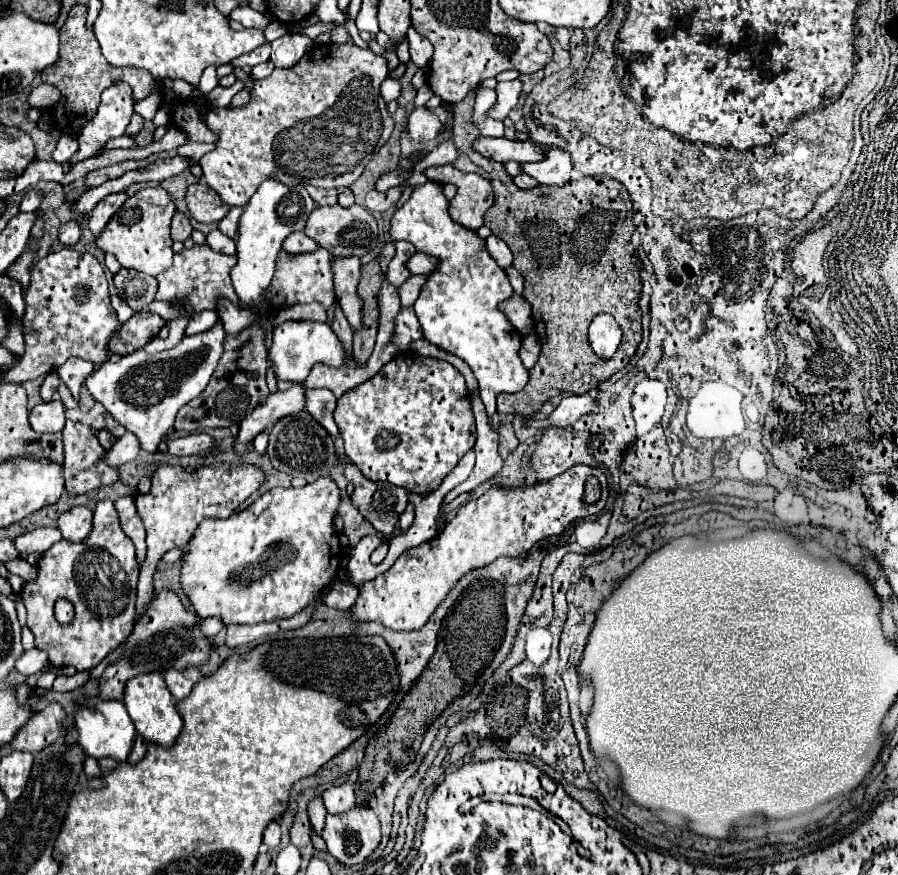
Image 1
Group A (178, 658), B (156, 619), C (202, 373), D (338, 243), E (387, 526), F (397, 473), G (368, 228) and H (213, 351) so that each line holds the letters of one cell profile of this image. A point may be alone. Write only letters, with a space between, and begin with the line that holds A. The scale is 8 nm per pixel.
A B
C H
D G
E
F

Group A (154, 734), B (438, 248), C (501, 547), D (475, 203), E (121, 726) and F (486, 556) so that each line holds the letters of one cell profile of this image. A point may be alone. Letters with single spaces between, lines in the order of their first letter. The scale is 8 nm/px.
A
B
C F
D
E

